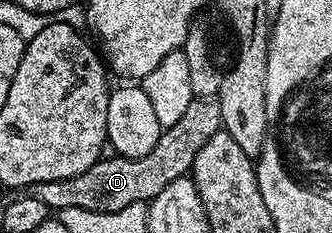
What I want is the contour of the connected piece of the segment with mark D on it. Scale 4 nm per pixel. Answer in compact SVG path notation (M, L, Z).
M194 100L179 118L178 124L167 127L161 133L158 144L154 144L154 152L141 158L101 158L93 166L86 168L86 172L73 178L40 182L34 187L34 193L56 212L66 208L86 208L105 214L130 208L130 204L147 204L154 196L158 196L158 192L162 192L162 188L166 188L166 184L174 184L174 180L185 177L191 171L198 148L202 148L202 144L220 129L219 101Z

